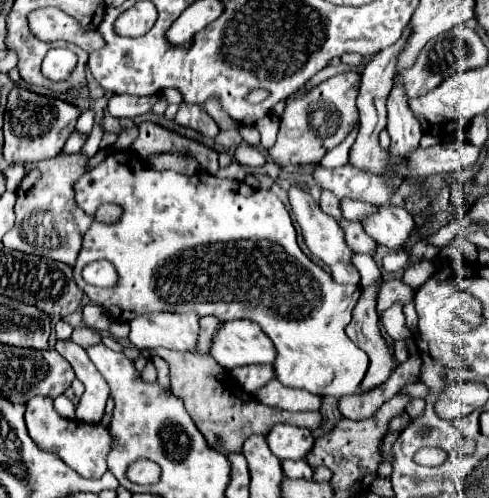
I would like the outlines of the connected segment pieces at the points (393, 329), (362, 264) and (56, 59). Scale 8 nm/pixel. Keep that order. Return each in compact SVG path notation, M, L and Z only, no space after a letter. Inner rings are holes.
M399 303L391 305L387 311L381 313L381 323L383 323L385 331L387 331L393 339L405 341L407 337L411 337L411 331L409 331L407 325L405 325L405 315L403 315Z
M355 255L353 257L353 265L359 269L363 281L365 281L365 287L371 287L373 283L377 283L377 279L381 279L381 269L377 267L375 259L371 255Z
M51 49L43 61L43 75L54 82L65 80L70 75L70 56L64 57L63 49Z

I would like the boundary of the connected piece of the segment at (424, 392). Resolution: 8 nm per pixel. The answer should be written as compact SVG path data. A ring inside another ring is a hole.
M417 381L417 383L411 383L411 385L405 385L405 389L401 391L401 393L411 393L411 395L415 395L415 397L419 397L419 399L425 399L427 395L429 395L429 387L423 383L423 381Z

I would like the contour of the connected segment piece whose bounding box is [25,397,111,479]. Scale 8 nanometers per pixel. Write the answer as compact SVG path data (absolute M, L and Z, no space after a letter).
M33 397L31 401L27 401L25 423L29 429L29 437L39 445L39 449L55 453L81 477L99 479L107 471L107 453L111 449L111 437L101 423L83 423L77 419L65 421L55 411L53 399L49 397Z

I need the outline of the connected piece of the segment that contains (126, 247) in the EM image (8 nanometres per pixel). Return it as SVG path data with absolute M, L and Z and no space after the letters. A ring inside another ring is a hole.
M129 149L107 155L101 165L75 183L75 193L77 205L91 217L101 203L115 203L123 209L117 223L93 221L83 237L77 265L73 267L75 283L93 303L125 323L153 311L195 311L199 317L215 315L223 321L251 319L275 341L277 359L273 367L283 385L337 399L359 391L359 383L369 367L369 357L345 335L345 327L351 321L353 301L359 299L361 289L357 285L335 283L327 271L299 249L291 215L273 191L255 191L247 183L219 179L207 171L199 171L193 177L175 171L155 171L141 165L139 155ZM97 259L107 259L115 265L119 275L115 287L99 289L83 281L81 269Z

